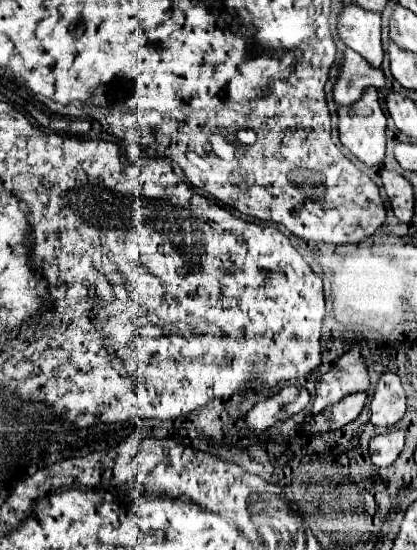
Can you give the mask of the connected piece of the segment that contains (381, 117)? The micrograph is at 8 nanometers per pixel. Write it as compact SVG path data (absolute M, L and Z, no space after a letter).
M369 88L361 100L357 100L351 108L339 108L339 140L345 148L353 152L357 160L361 160L367 166L381 166L385 156L385 144L387 144L387 118L381 110L377 90Z

